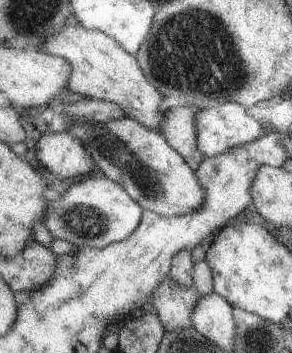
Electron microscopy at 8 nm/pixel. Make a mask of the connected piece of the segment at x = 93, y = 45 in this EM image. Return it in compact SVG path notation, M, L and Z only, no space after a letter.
M74 21L66 25L62 32L47 36L41 50L68 59L71 64L71 77L67 84L69 90L91 99L115 102L127 112L128 117L162 132L161 126L167 115L162 108L163 94L147 78L137 56L130 54L115 38Z

